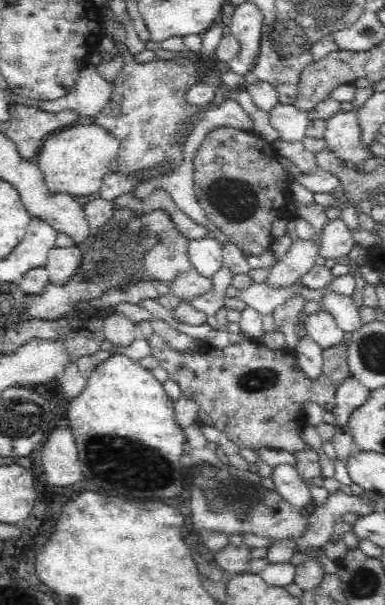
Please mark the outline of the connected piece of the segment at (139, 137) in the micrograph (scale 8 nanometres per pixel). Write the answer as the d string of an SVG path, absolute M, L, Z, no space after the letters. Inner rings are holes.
M115 42L115 47L122 57L121 70L112 82L112 95L107 105L94 115L95 122L114 133L120 141L120 148L108 169L130 175L168 159L174 170L182 163L185 145L175 143L175 139L185 131L185 123L197 111L195 104L187 103L185 95L198 83L198 68L189 60L189 55L169 60L155 57L140 64L135 62L124 43Z

